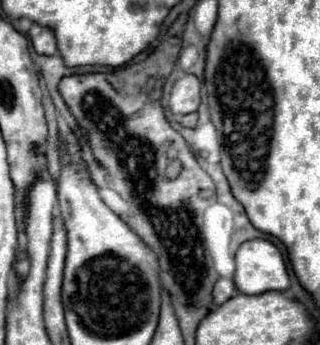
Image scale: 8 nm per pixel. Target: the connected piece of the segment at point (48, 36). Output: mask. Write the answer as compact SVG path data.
M33 25L29 29L29 39L33 43L33 49L39 55L55 55L57 53L57 43L55 43L55 35L51 29L41 27L41 25Z

